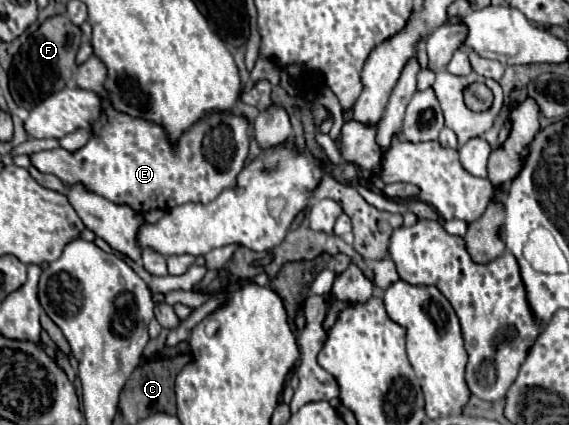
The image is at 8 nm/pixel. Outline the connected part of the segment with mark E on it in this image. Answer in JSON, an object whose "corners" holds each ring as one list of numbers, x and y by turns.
{"corners":[[107,104,107,114,103,112,101,118,93,124,93,136,81,150,77,150,75,154,69,154,63,148,37,152,37,154,31,154,31,164,39,172,55,174,65,184,81,182,91,192,97,192,99,196,109,198,115,204,129,204,135,212,145,214,153,208,169,210,169,208,175,208,175,206,187,204,187,202,207,204,207,202,215,200,225,188,235,186,235,178,241,172,241,168,247,160,247,152,249,152,249,134,247,132,249,132,249,124,241,114,217,112,217,114,205,116,199,122,195,122,191,126,191,130,179,138,177,146,171,148,167,134,161,126,121,114]]}

